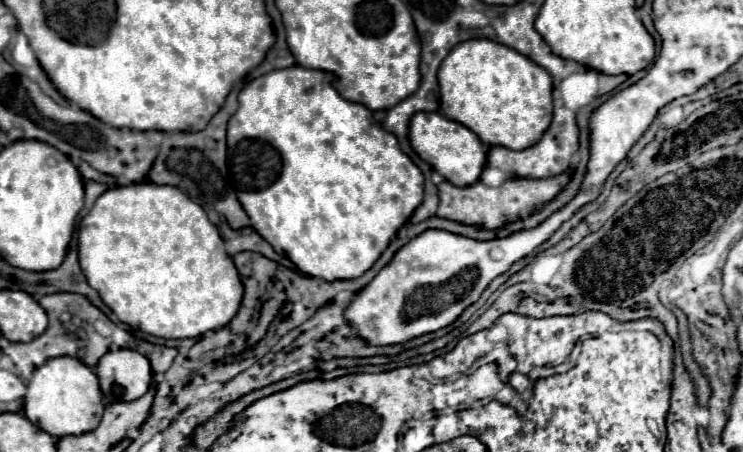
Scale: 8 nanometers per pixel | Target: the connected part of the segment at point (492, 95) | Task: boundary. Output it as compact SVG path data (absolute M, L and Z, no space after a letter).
M489 39L455 45L439 67L441 113L467 125L485 145L527 149L535 145L553 119L551 75L525 55Z

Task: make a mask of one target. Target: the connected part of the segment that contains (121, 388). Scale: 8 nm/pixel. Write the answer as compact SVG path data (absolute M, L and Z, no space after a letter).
M113 349L105 353L95 371L107 403L143 397L153 379L149 359L133 349Z

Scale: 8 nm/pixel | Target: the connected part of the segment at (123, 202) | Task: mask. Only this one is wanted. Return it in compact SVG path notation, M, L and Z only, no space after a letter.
M147 181L147 183L133 183L127 187L115 187L115 189L105 191L95 201L93 209L79 223L79 263L87 277L87 283L93 289L97 289L103 303L117 315L117 319L121 323L129 325L131 329L137 329L137 331L143 331L149 335L157 335L163 339L187 339L187 337L199 337L205 331L223 329L235 317L235 313L241 307L241 299L243 299L243 283L241 283L239 271L233 265L233 259L227 255L217 227L207 219L207 213L203 211L201 205L193 203L181 189L175 189L171 185L155 185L155 183Z

